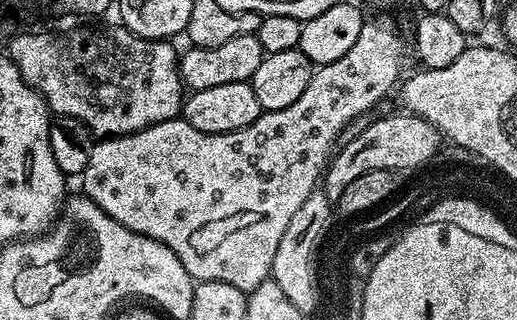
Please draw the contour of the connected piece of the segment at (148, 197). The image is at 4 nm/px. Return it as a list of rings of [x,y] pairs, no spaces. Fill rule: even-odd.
[[[368,18],[365,19],[362,26],[362,34],[358,34],[358,42],[354,42],[354,46],[350,46],[350,50],[346,50],[346,54],[342,54],[342,58],[338,58],[338,62],[321,64],[313,71],[310,82],[306,86],[306,90],[302,90],[302,98],[298,98],[298,102],[294,102],[282,110],[261,111],[260,117],[242,130],[230,134],[202,134],[202,130],[194,130],[194,126],[187,124],[183,118],[177,118],[158,122],[154,126],[131,132],[125,136],[97,139],[90,150],[90,162],[86,162],[86,170],[82,177],[83,195],[94,201],[106,214],[110,214],[110,218],[114,218],[114,222],[120,222],[122,226],[126,226],[126,230],[134,230],[138,234],[154,238],[170,250],[174,250],[174,254],[178,254],[178,262],[182,262],[182,266],[186,266],[186,270],[192,275],[193,281],[230,282],[230,286],[238,286],[238,290],[242,290],[246,294],[250,293],[264,280],[269,279],[274,254],[278,250],[278,242],[282,242],[282,233],[286,231],[290,218],[294,218],[298,206],[302,206],[302,202],[306,202],[306,198],[310,198],[310,194],[317,191],[324,175],[324,169],[327,168],[338,141],[345,135],[344,127],[351,120],[358,119],[363,112],[370,111],[392,87],[392,91],[397,87],[398,81],[401,79],[401,52],[400,36],[396,33],[395,26],[388,20]]]

